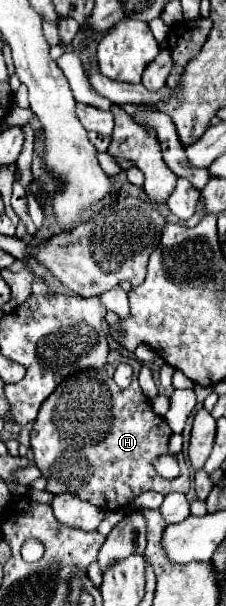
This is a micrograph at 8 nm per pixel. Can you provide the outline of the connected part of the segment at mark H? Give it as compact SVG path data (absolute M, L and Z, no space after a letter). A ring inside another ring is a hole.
M109 351L103 369L83 369L67 377L43 401L31 429L31 449L41 475L47 479L47 491L53 495L77 495L103 511L123 509L145 491L159 491L163 495L189 491L191 481L183 453L175 455L181 467L177 479L163 479L153 469L153 459L167 453L171 427L153 413L151 401L143 395L137 381L139 369L141 363L137 359ZM119 363L133 367L133 379L127 389L121 389L113 379Z

